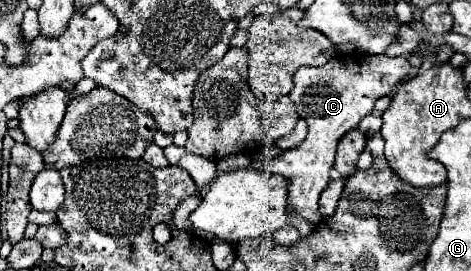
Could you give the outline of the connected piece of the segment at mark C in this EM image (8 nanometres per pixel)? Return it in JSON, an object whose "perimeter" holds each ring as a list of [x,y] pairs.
{"perimeter":[[[355,53],[355,55],[339,55],[333,57],[329,63],[321,65],[321,67],[299,67],[295,71],[295,87],[289,93],[289,99],[295,103],[299,117],[303,117],[309,125],[309,133],[305,137],[305,141],[289,151],[283,151],[279,157],[275,157],[267,169],[283,175],[289,183],[289,215],[301,217],[309,223],[319,223],[321,221],[321,213],[319,213],[319,197],[325,191],[327,183],[329,183],[329,169],[333,167],[333,159],[335,159],[335,151],[337,151],[337,143],[339,139],[349,131],[355,129],[359,125],[359,121],[369,115],[373,111],[373,103],[379,97],[385,95],[393,95],[397,85],[401,85],[407,75],[411,71],[411,65],[407,63],[407,57],[387,57],[387,55],[363,55],[363,53]]]}

